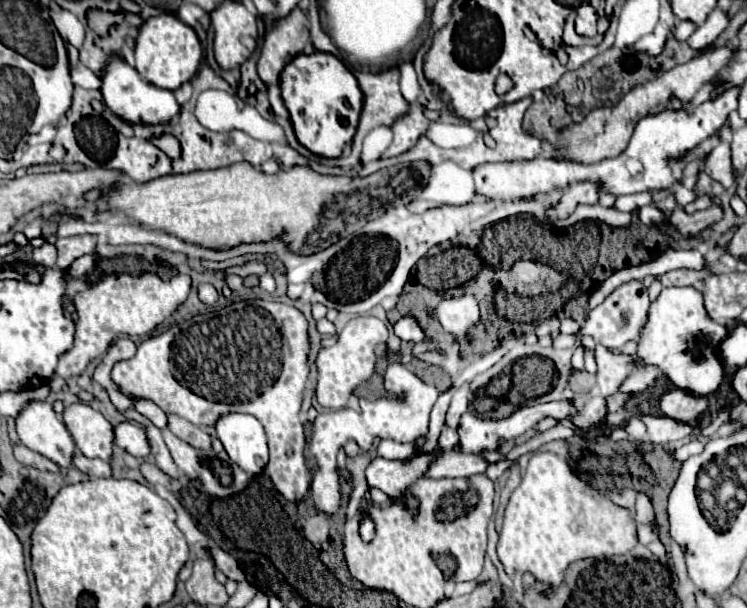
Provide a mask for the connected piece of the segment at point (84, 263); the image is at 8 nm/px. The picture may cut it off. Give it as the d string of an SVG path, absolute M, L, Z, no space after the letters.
M91 252L91 254L85 254L85 256L81 256L81 258L77 258L75 262L73 262L73 266L65 272L65 276L71 280L71 278L83 278L85 274L89 274L93 268L95 268L95 260L99 258L99 254L95 254L95 252Z

